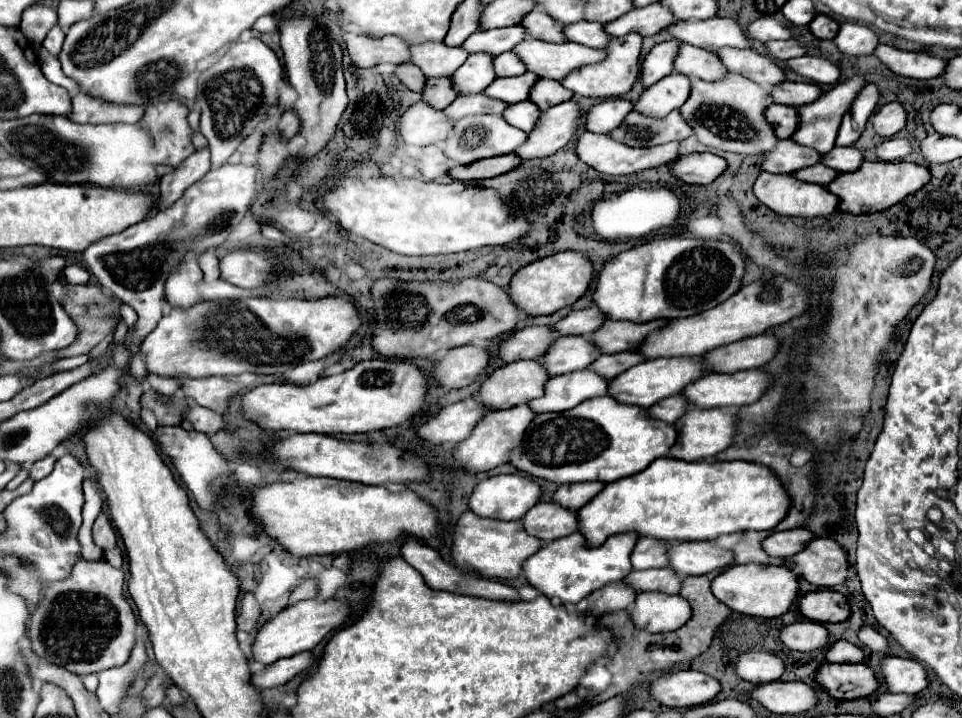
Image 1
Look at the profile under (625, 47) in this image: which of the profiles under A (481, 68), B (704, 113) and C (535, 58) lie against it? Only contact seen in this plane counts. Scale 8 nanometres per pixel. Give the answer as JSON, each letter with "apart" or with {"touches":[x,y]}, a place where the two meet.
{"A":"apart","B":"apart","C":{"touches":[586,65]}}

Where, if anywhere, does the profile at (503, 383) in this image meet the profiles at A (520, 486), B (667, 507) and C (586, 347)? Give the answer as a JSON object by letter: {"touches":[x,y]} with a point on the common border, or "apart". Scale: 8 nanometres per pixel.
{"A":"apart","B":"apart","C":{"touches":[545,367]}}

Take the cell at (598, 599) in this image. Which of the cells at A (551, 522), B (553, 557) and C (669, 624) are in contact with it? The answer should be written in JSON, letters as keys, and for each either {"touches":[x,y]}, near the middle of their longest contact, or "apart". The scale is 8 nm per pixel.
{"A":"apart","B":{"touches":[603,586]},"C":{"touches":[634,601]}}

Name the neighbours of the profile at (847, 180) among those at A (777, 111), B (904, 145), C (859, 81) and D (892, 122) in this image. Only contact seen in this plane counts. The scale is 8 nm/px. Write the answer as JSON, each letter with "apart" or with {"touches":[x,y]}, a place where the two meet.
{"A":"apart","B":{"touches":[889,161]},"C":"apart","D":"apart"}

